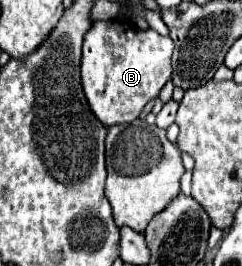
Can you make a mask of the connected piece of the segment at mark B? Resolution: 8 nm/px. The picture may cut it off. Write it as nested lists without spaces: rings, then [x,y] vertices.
[[[108,20],[94,22],[84,36],[80,78],[82,90],[92,114],[106,126],[134,122],[142,108],[158,96],[172,74],[172,50],[170,36],[162,36],[154,30],[136,30],[128,22]]]

